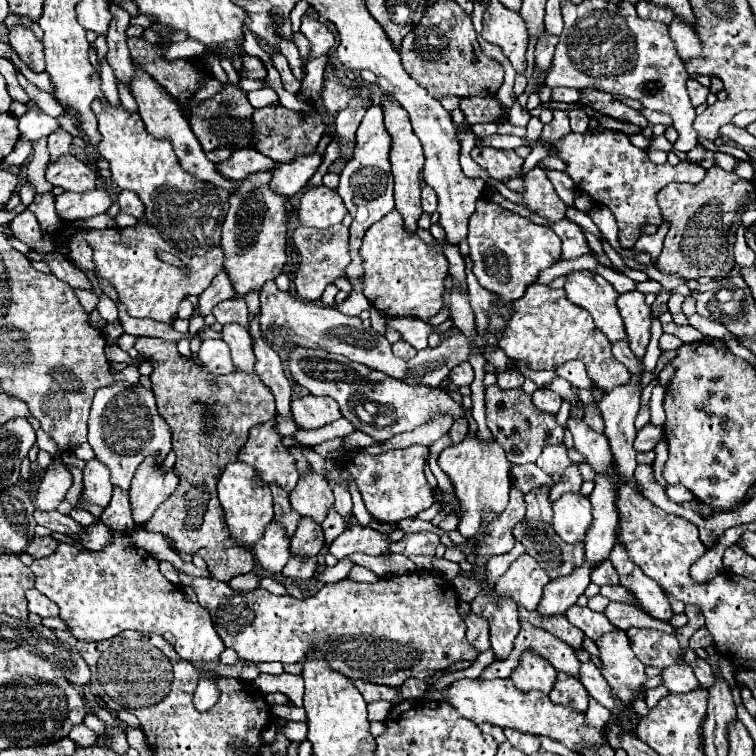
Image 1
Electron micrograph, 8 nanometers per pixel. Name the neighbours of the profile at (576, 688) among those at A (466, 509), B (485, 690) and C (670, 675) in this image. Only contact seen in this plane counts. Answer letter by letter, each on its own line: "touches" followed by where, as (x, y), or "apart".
A: apart
B: touches (564, 706)
C: apart

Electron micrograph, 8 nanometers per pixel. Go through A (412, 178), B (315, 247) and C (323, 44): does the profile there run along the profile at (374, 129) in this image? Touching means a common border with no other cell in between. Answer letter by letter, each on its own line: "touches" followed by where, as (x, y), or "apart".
A: touches (389, 153)
B: touches (349, 252)
C: apart

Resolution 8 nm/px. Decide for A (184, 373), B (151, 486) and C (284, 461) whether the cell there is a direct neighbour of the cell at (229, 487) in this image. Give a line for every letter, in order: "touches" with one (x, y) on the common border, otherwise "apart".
A: touches (223, 509)
B: apart
C: touches (253, 472)

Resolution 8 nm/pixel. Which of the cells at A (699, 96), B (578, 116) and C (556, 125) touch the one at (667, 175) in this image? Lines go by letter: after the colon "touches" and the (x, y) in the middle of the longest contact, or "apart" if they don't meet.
A: apart
B: touches (578, 132)
C: touches (562, 137)

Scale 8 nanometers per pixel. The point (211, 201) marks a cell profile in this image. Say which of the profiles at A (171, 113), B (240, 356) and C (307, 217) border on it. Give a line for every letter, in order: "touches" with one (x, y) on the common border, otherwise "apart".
A: touches (177, 157)
B: apart
C: apart

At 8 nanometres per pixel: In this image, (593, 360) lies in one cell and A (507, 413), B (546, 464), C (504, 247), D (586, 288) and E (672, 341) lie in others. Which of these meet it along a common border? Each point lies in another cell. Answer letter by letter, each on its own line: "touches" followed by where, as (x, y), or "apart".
A: apart
B: apart
C: touches (509, 313)
D: touches (588, 313)
E: apart

